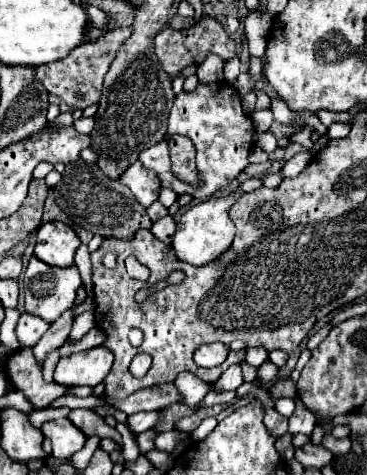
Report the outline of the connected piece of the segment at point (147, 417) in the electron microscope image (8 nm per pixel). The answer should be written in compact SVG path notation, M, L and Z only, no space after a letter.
M137 412L137 414L131 414L131 416L127 416L127 426L135 434L141 434L141 432L149 430L155 424L155 420L159 420L159 414L161 412Z

